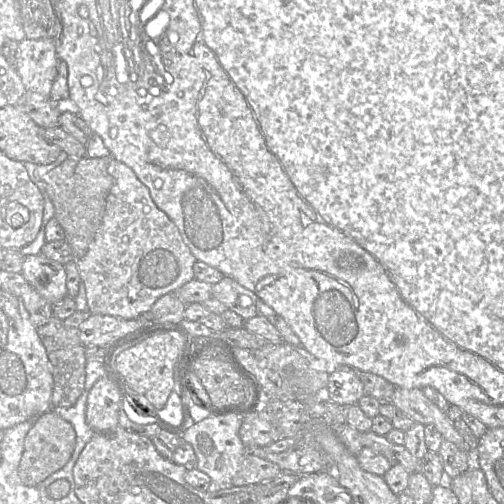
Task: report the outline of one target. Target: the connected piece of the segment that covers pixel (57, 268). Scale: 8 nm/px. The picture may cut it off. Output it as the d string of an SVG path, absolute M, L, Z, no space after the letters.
M42 254L25 256L20 273L30 286L54 305L67 296L64 265Z

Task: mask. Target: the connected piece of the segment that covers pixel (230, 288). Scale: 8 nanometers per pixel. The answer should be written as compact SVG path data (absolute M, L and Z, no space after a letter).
M224 276L213 285L212 297L223 303L229 310L236 312L244 320L258 315L256 302L260 298L231 277Z

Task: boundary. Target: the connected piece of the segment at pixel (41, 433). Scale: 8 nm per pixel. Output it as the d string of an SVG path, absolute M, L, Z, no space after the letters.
M53 409L34 419L24 440L23 454L18 467L18 476L26 486L36 486L48 476L60 470L70 460L76 444L73 426Z

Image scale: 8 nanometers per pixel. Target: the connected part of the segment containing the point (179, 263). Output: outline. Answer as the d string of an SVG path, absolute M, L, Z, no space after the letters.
M112 159L107 172L114 182L106 199L105 212L100 228L89 245L87 253L76 260L80 279L85 290L90 314L136 319L151 310L161 297L194 279L193 265L196 258L184 243L176 225L154 203L148 188L124 163Z

